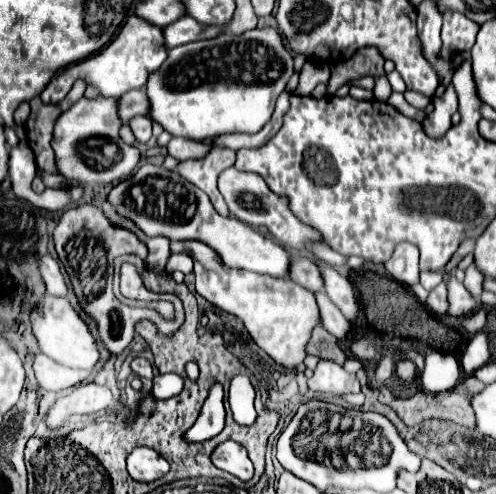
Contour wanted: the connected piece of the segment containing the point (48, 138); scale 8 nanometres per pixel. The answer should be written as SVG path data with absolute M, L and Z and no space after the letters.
M78 79L74 83L74 87L70 89L70 93L64 97L64 101L56 103L56 105L46 105L40 101L40 97L34 97L30 101L32 105L32 113L30 119L26 121L26 131L28 131L28 145L36 155L36 163L42 171L58 175L58 167L56 167L56 157L54 157L54 149L52 149L52 131L54 131L54 123L56 119L70 109L80 97L84 97L86 91L86 83L82 79Z

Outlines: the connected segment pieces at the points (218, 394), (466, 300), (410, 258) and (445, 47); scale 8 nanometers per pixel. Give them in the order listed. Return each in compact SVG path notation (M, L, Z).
M220 383L212 385L208 399L204 401L202 413L196 419L194 427L188 431L188 441L206 441L216 437L224 429L224 389Z
M450 277L448 281L448 299L452 317L468 317L478 309L478 299L460 281L456 281L456 277Z
M412 243L396 245L392 259L386 263L388 273L402 285L414 285L420 281L420 267L418 267L418 249Z
M446 9L441 30L442 49L438 57L442 57L444 61L450 61L454 51L470 51L478 31L480 31L480 25L476 21L464 17L458 11Z

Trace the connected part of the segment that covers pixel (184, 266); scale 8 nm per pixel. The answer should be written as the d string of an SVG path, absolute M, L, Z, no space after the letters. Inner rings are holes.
M174 253L170 255L168 259L168 265L166 265L166 271L168 273L174 273L174 271L182 271L184 275L192 271L192 257L188 253Z

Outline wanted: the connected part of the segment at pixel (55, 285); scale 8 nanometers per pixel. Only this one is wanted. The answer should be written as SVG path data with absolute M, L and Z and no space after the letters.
M42 257L40 259L40 273L44 277L44 283L46 283L46 289L48 289L48 295L56 295L56 297L66 297L68 293L68 285L66 285L66 279L60 271L60 265L50 257Z

